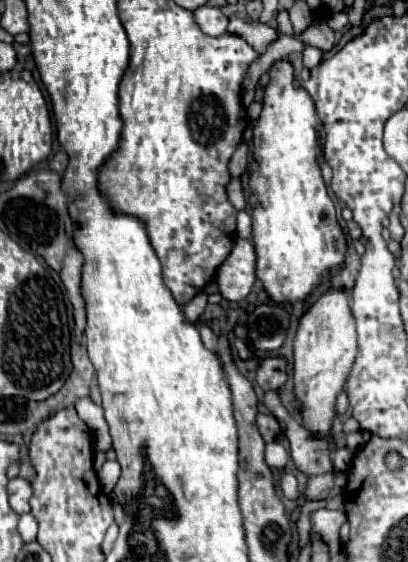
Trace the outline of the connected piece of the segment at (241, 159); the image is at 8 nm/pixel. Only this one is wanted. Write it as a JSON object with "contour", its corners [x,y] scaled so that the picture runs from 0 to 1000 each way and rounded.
{"contour":[[[593,251],[588,258],[583,258],[583,265],[574,269],[574,276],[569,276],[569,283],[564,283],[564,308],[569,308],[569,315],[588,315],[598,304],[603,304],[603,297],[608,297],[608,251]]]}

